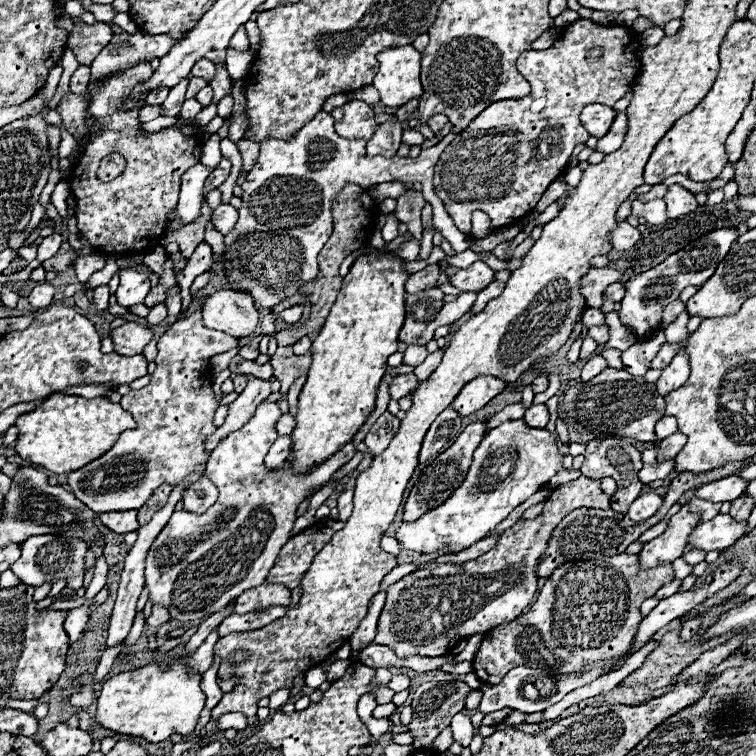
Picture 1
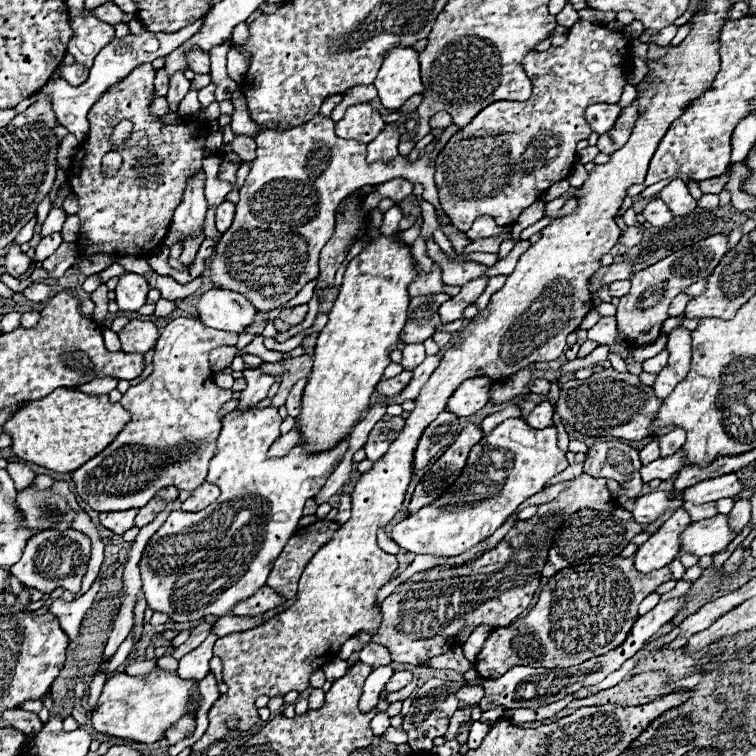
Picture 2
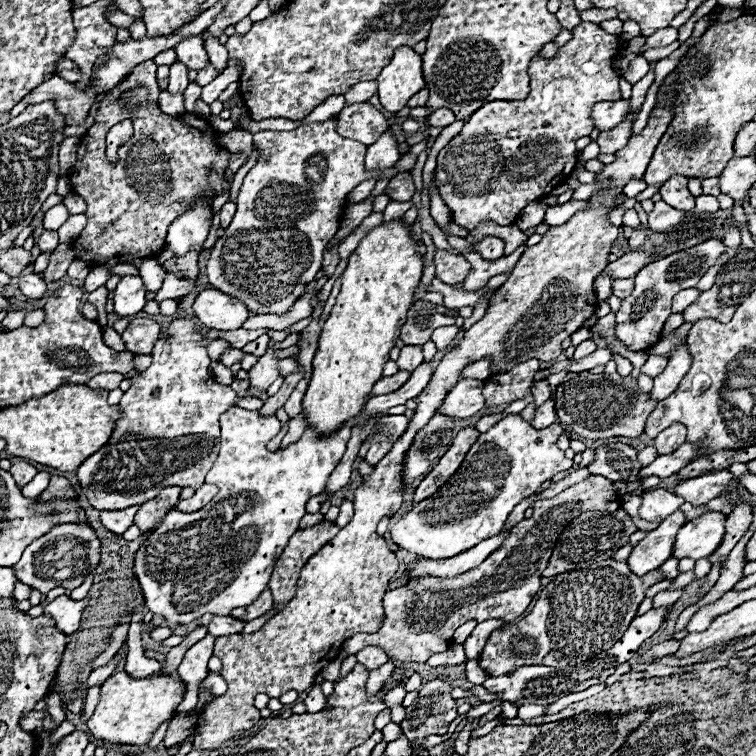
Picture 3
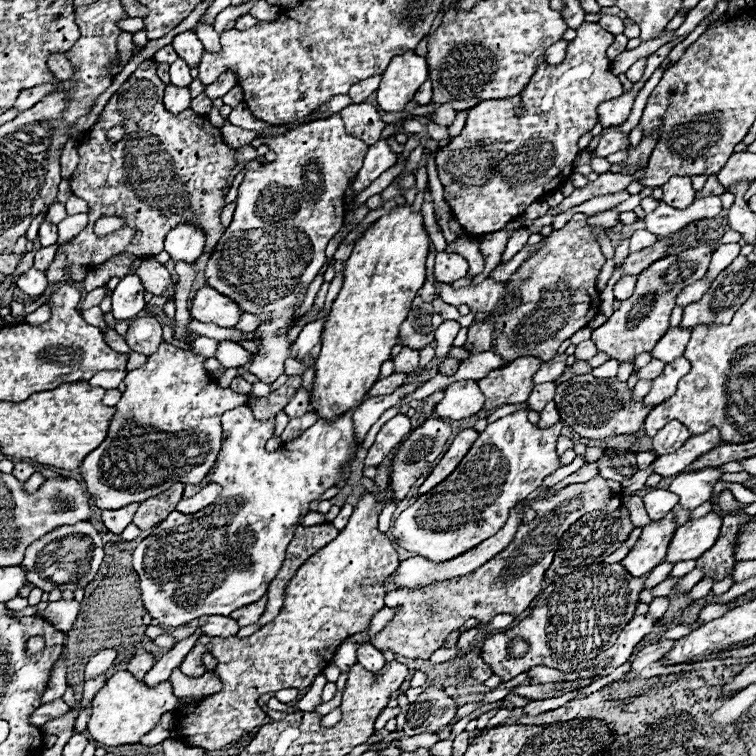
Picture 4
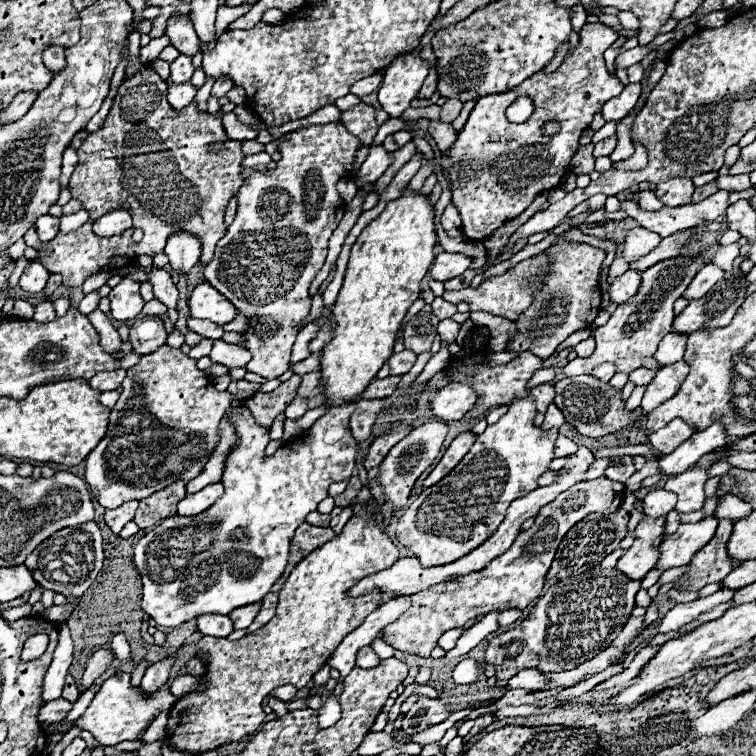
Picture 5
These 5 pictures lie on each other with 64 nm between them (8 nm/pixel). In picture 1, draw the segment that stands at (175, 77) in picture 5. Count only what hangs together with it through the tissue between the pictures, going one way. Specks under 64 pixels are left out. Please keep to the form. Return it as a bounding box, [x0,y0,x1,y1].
[160,80,188,116]

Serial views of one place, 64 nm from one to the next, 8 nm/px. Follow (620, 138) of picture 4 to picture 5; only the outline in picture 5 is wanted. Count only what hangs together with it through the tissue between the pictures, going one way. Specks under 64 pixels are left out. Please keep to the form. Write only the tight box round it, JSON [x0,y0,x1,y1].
[594,136,618,158]

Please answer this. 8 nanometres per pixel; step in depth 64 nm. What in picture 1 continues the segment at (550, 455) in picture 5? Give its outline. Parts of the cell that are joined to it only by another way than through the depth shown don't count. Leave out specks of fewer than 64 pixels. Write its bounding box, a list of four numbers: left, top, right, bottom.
[396,420,562,554]

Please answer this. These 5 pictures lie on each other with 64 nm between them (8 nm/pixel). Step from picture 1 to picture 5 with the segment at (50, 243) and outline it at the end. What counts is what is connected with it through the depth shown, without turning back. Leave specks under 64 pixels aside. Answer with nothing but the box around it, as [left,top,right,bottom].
[36,216,58,242]

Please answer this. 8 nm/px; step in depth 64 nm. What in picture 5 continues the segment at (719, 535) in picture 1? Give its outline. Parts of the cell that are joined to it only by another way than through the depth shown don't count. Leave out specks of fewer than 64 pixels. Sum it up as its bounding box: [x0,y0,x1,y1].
[656,516,718,570]

